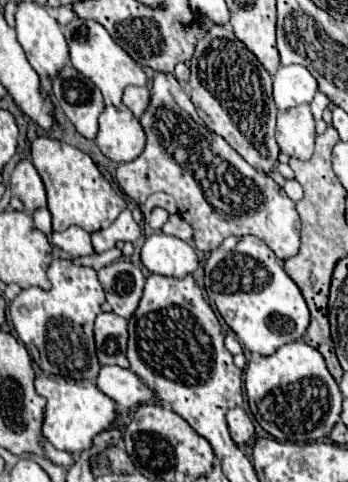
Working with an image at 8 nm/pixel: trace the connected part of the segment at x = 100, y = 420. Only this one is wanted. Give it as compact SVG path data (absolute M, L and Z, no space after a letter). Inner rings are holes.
M36 376L35 389L40 396L46 398L42 436L58 450L66 450L78 454L92 446L92 438L106 430L116 416L116 402L102 394L92 382L82 380L80 384L72 378L62 376Z

